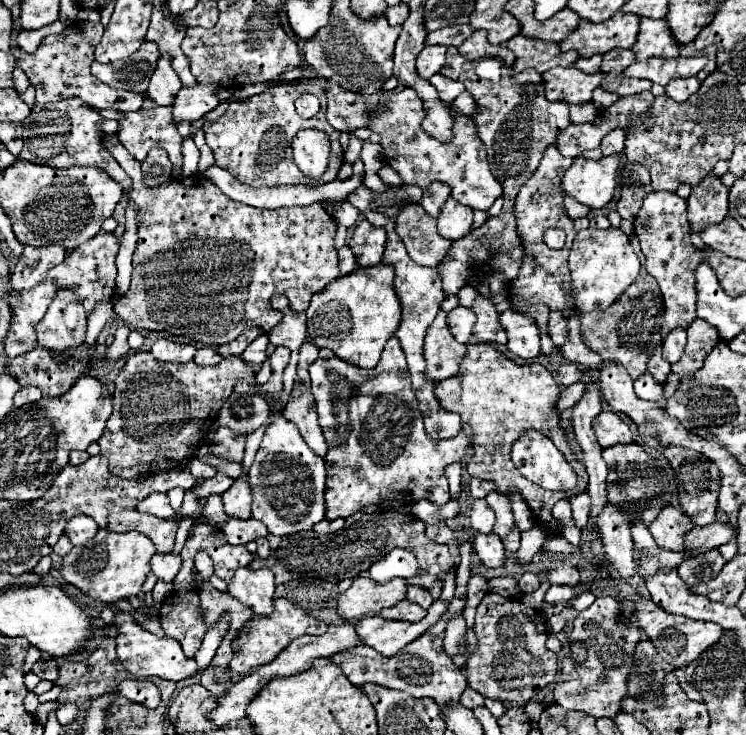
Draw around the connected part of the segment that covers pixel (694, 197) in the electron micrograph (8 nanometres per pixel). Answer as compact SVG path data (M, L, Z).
M707 174L701 184L691 186L691 196L687 198L687 208L689 208L689 222L691 228L695 230L703 230L707 224L717 224L727 216L727 194L729 188L721 182L719 176L715 174Z

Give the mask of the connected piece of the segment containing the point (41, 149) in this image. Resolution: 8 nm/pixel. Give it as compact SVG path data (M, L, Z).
M79 96L51 102L41 106L33 106L29 118L23 122L23 150L19 158L33 162L33 164L45 164L51 168L71 168L71 166L95 166L105 170L115 182L123 186L123 190L131 188L131 178L119 168L119 164L111 158L107 148L103 148L103 116L99 110L83 104Z

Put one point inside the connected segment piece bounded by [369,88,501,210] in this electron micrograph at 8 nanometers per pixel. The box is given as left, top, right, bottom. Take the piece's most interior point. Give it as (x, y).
(418, 158)

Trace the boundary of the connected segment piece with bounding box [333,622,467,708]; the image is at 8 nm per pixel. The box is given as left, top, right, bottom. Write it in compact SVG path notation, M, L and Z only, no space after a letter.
M443 622L437 624L435 628L431 628L423 636L419 636L419 640L413 640L411 644L407 644L407 648L399 650L391 658L377 654L373 648L355 646L347 652L335 654L333 660L343 668L345 676L355 686L373 682L379 686L403 690L415 698L433 698L439 704L439 708L447 708L447 706L459 704L459 698L461 698L463 690L467 688L467 680L465 680L461 668L457 668L443 650L443 628L445 628Z

